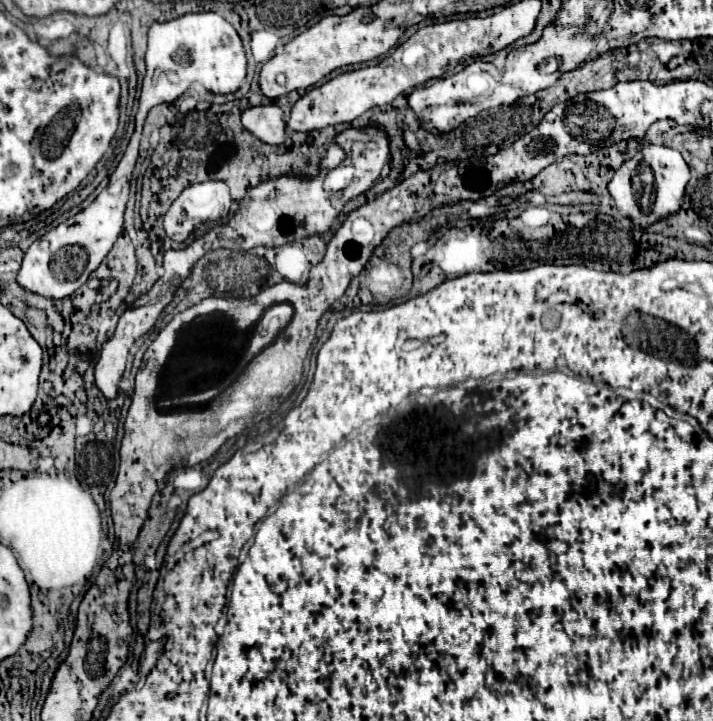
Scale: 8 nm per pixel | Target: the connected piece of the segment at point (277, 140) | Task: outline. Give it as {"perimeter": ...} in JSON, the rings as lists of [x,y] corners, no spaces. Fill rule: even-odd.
{"perimeter":[[[258,106],[250,108],[242,114],[242,126],[266,144],[282,144],[284,142],[284,112],[276,106]]]}

